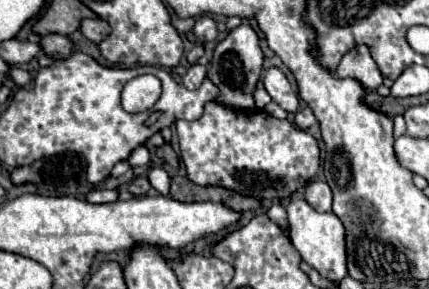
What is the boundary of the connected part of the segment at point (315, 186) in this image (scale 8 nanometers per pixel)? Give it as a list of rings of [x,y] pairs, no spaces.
[[[310,181],[310,185],[304,191],[304,199],[316,211],[332,211],[332,191],[324,181]]]

